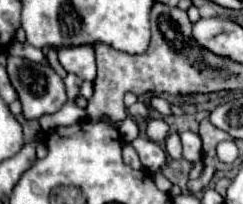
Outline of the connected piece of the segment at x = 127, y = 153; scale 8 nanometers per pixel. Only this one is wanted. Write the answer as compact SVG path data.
M124 144L124 162L128 166L132 166L134 170L140 170L142 168L140 158L138 158L138 152L132 148L132 144Z

